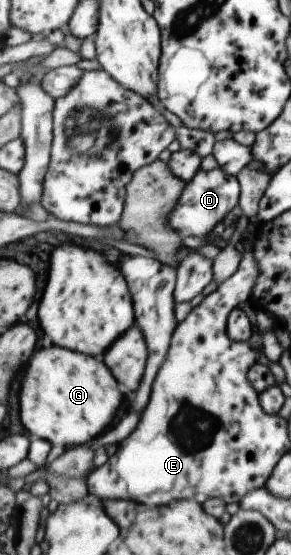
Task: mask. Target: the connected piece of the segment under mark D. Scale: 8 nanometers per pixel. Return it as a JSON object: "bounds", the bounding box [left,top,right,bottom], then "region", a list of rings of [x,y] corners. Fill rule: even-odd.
{"bounds":[170,167,240,238],"region":[[[219,167],[213,171],[201,170],[191,181],[186,182],[183,195],[178,199],[174,215],[170,217],[170,224],[182,237],[208,238],[211,231],[225,219],[227,213],[233,211],[240,203],[240,181],[234,175],[229,175]]]}

